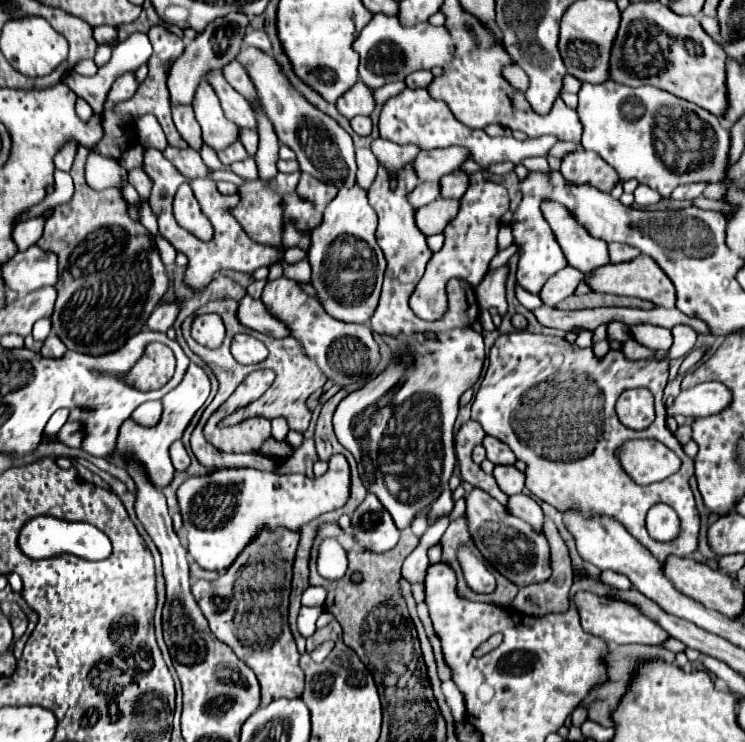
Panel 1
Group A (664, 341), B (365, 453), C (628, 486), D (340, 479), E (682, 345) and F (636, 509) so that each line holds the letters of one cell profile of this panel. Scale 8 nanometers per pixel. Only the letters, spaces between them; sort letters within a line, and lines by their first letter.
A
B
C F
D
E

